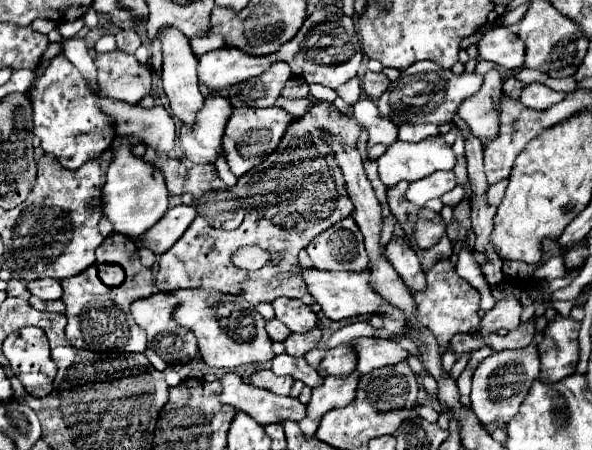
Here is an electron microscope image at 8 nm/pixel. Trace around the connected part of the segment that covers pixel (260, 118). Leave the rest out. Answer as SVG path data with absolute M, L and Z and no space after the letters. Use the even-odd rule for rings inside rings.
M233 107L233 113L231 113L225 133L223 133L223 151L225 151L227 163L231 167L231 173L241 177L249 169L257 167L263 161L263 157L267 157L267 153L271 153L279 145L279 137L283 137L283 133L291 121L293 121L293 117L279 107L269 107L269 109Z

